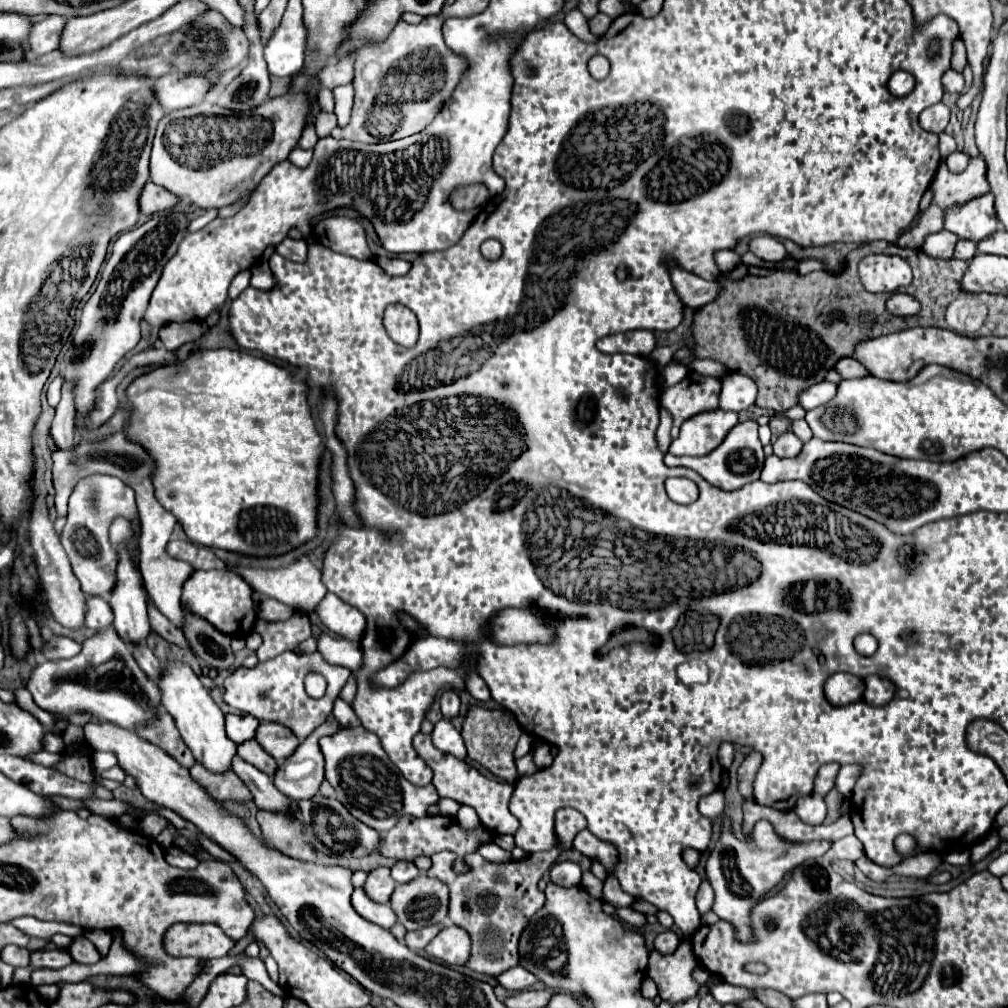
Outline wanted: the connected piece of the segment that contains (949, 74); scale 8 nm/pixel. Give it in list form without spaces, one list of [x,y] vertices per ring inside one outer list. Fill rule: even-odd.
[[[950,68],[942,76],[942,84],[944,84],[944,90],[948,90],[948,92],[962,92],[962,88],[964,88],[964,74]]]

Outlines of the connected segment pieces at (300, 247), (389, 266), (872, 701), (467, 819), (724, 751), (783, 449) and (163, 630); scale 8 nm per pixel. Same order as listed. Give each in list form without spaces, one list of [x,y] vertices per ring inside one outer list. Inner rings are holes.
[[[286,238],[274,248],[274,252],[280,256],[286,256],[292,262],[304,262],[306,260],[306,240]]]
[[[382,256],[382,258],[376,258],[376,262],[382,266],[382,270],[390,276],[404,276],[410,268],[410,262],[402,260],[402,258],[388,258],[388,256]]]
[[[868,676],[864,680],[866,684],[866,692],[864,692],[864,702],[868,702],[870,706],[884,706],[892,700],[894,696],[894,686],[890,680],[880,678],[880,676]]]
[[[462,806],[462,810],[458,812],[458,818],[456,818],[456,820],[460,822],[460,826],[462,826],[464,830],[474,830],[474,826],[480,824],[476,812],[474,812],[470,806]]]
[[[722,744],[720,746],[720,752],[718,752],[718,760],[720,760],[720,764],[724,766],[724,768],[730,768],[730,764],[732,764],[732,760],[734,760],[734,746],[732,744]]]
[[[786,432],[774,442],[774,454],[780,458],[794,458],[802,450],[802,442],[792,434]]]
[[[152,602],[148,604],[148,616],[150,616],[150,626],[152,626],[152,630],[154,630],[156,634],[160,634],[166,642],[172,642],[172,644],[176,644],[176,646],[180,646],[180,648],[190,648],[184,632],[178,630],[166,616],[158,614],[158,608],[156,608]]]

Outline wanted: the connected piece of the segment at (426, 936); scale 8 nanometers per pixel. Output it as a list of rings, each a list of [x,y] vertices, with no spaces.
[[[442,924],[436,926],[426,926],[422,930],[414,930],[406,934],[406,946],[414,952],[422,952],[426,948],[426,944],[436,936],[436,932],[442,928]]]

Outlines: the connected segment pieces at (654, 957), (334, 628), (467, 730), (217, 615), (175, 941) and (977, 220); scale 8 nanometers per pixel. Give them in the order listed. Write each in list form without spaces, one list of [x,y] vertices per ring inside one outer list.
[[[682,940],[676,952],[670,956],[662,956],[654,950],[650,954],[646,974],[656,982],[660,996],[676,1004],[684,998],[692,998],[698,992],[700,984],[692,976],[696,966],[698,960],[694,958],[690,940]]]
[[[328,592],[326,598],[322,598],[318,602],[314,612],[318,614],[322,626],[326,630],[330,630],[332,634],[346,638],[346,640],[360,640],[362,638],[366,618],[356,608],[342,602],[336,594]]]
[[[474,706],[470,708],[464,724],[462,724],[462,738],[468,750],[468,756],[488,768],[494,776],[514,784],[518,778],[518,772],[514,768],[514,746],[522,734],[522,728],[512,716],[506,716],[500,708],[490,708],[490,706]]]
[[[206,570],[194,572],[182,586],[182,610],[190,610],[206,618],[214,628],[230,638],[246,638],[256,624],[256,602],[252,586],[236,572],[230,570]]]
[[[176,922],[166,930],[166,954],[220,958],[230,952],[234,942],[214,924],[184,924]]]
[[[988,192],[982,198],[964,202],[962,206],[950,206],[950,210],[946,210],[944,228],[954,232],[958,238],[972,242],[988,238],[992,232],[1002,228],[994,212],[994,196]]]

